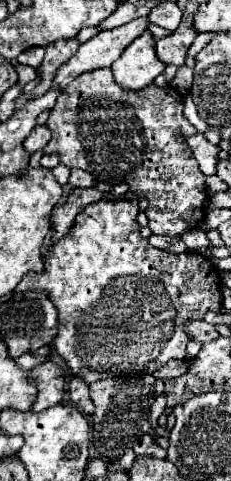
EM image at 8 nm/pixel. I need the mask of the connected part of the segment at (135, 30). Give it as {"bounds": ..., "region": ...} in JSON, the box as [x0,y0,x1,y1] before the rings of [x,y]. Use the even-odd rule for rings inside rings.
{"bounds":[52,17,148,89],"region":[[[140,17],[118,29],[102,31],[90,41],[82,43],[76,55],[56,71],[52,89],[64,89],[72,79],[76,79],[86,71],[110,67],[122,55],[122,51],[146,31],[146,27],[148,27],[148,19]]]}

